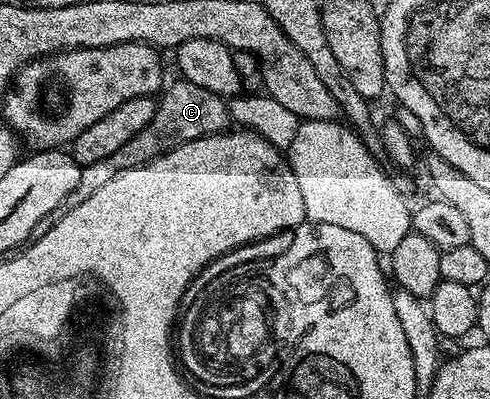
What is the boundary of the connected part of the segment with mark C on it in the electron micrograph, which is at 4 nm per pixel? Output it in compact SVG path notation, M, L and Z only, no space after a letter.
M184 80L176 81L170 86L168 83L164 87L157 103L155 116L151 116L151 124L147 124L147 128L143 128L143 132L139 132L139 136L131 136L131 140L127 140L127 144L123 144L123 148L117 149L111 156L107 156L95 164L82 166L79 184L75 188L75 192L70 192L63 200L63 204L59 204L59 208L47 212L47 216L43 216L43 220L39 220L39 224L35 224L35 228L31 228L32 240L43 240L43 236L47 236L47 232L51 232L51 228L55 228L55 224L59 224L59 220L63 220L63 216L67 216L67 212L71 212L71 208L83 204L83 200L87 200L87 196L99 192L99 188L103 188L103 184L107 184L107 180L115 180L115 176L119 176L119 172L127 172L131 168L147 164L158 158L159 155L181 146L184 142L190 142L208 134L219 134L230 129L231 121L226 99L215 92L207 92L207 88L199 88L199 84L191 84Z

